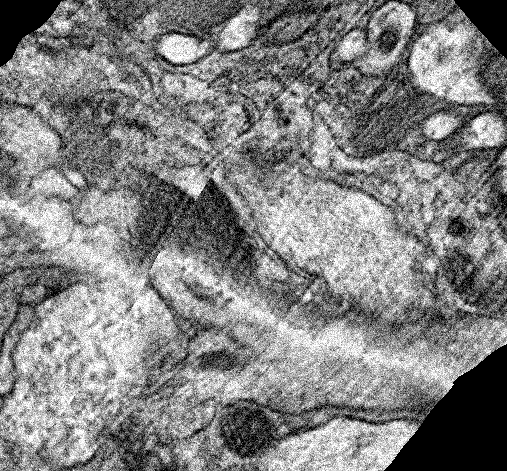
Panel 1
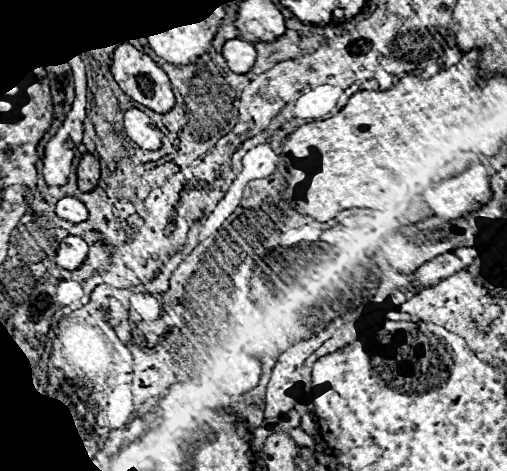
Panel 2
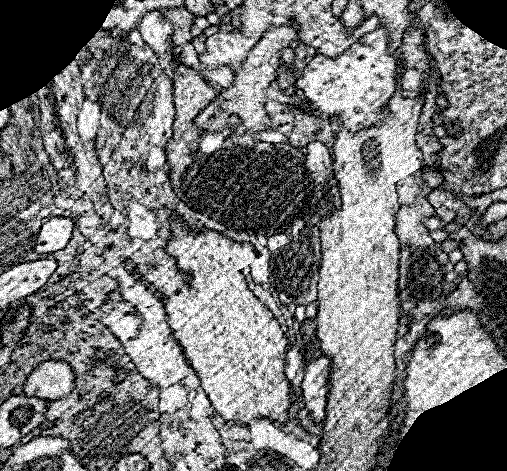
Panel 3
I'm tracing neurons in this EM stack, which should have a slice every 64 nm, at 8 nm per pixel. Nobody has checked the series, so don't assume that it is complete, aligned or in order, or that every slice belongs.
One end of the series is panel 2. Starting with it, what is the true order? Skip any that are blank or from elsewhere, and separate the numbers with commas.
2, 1, 3

